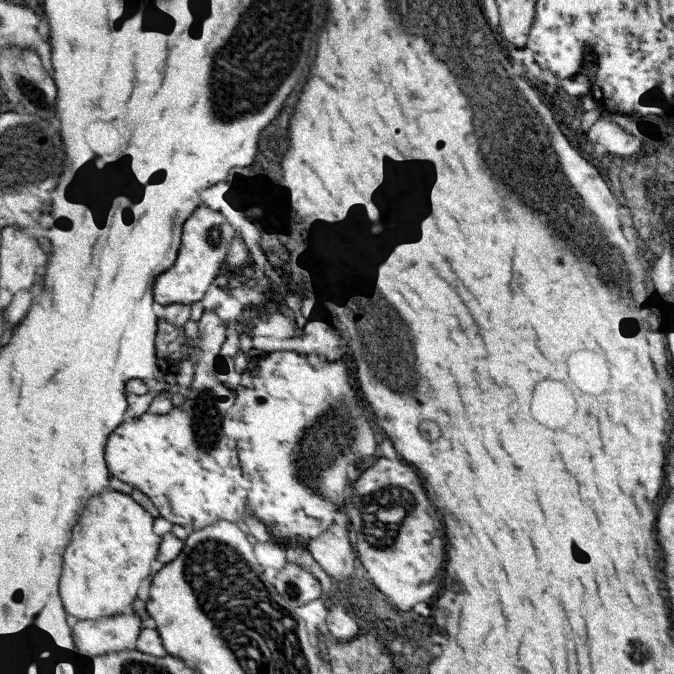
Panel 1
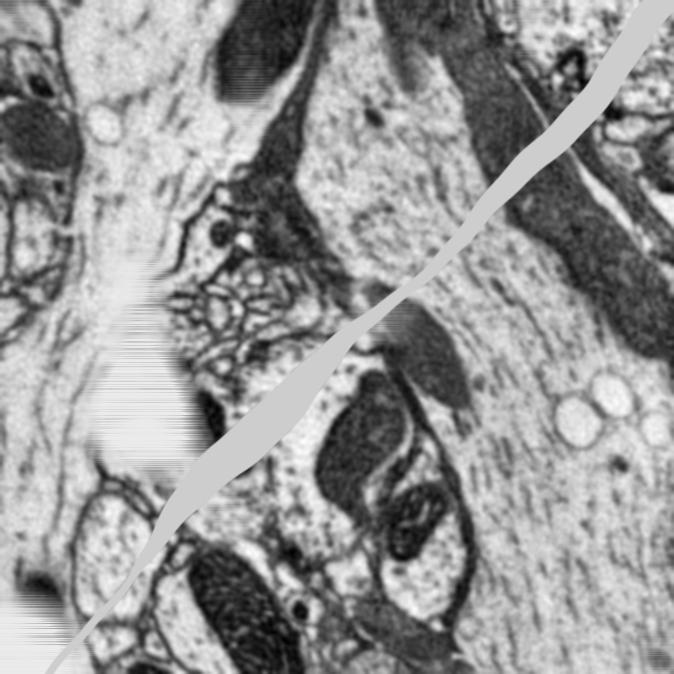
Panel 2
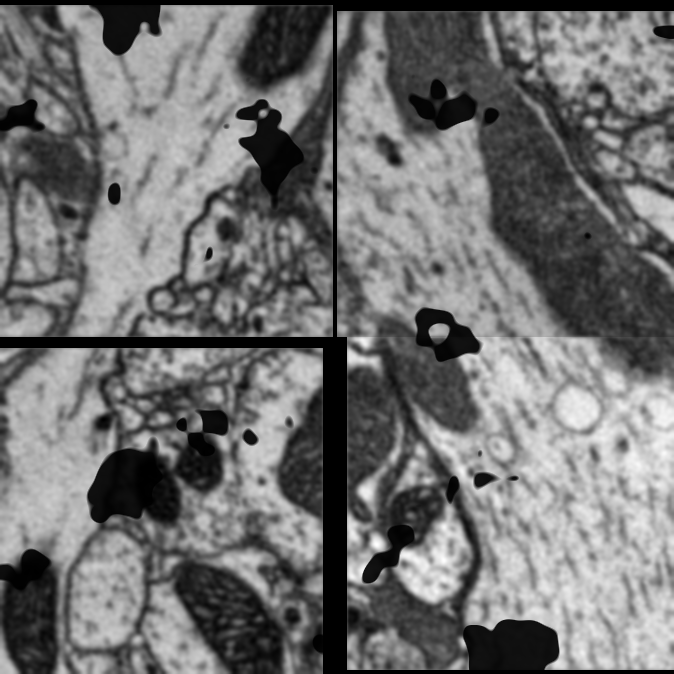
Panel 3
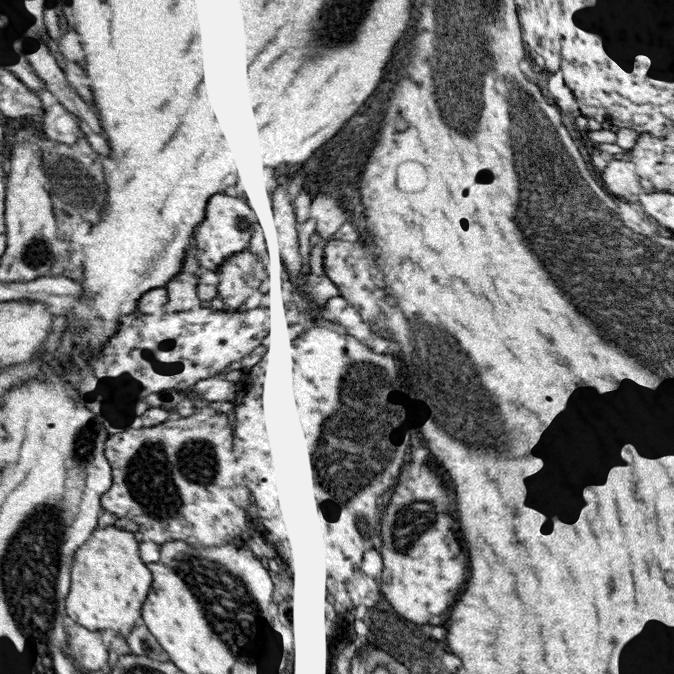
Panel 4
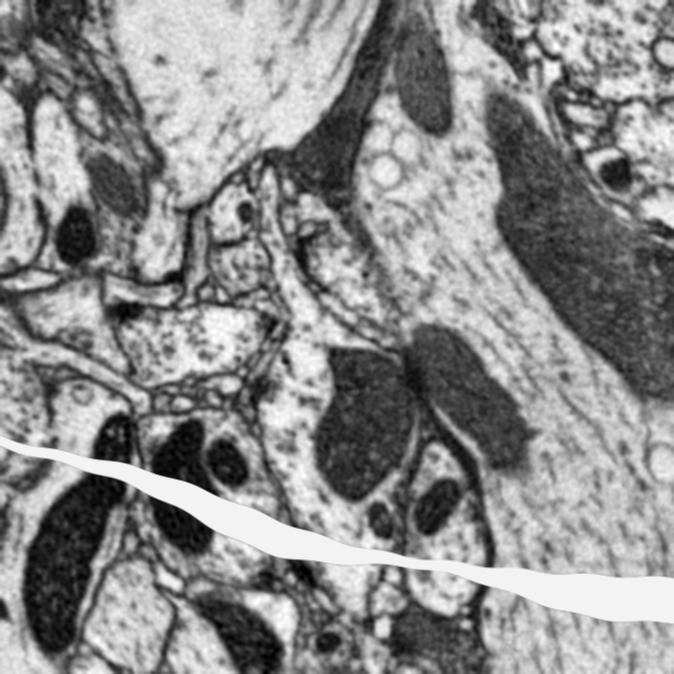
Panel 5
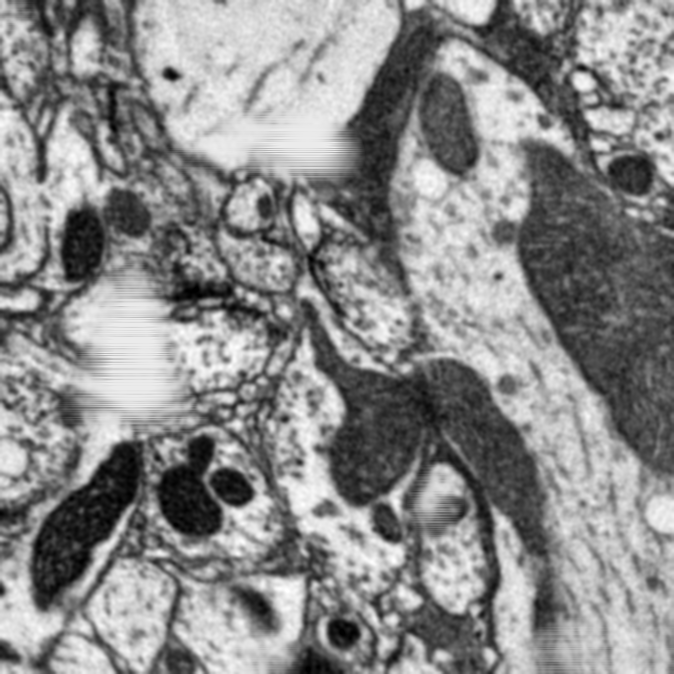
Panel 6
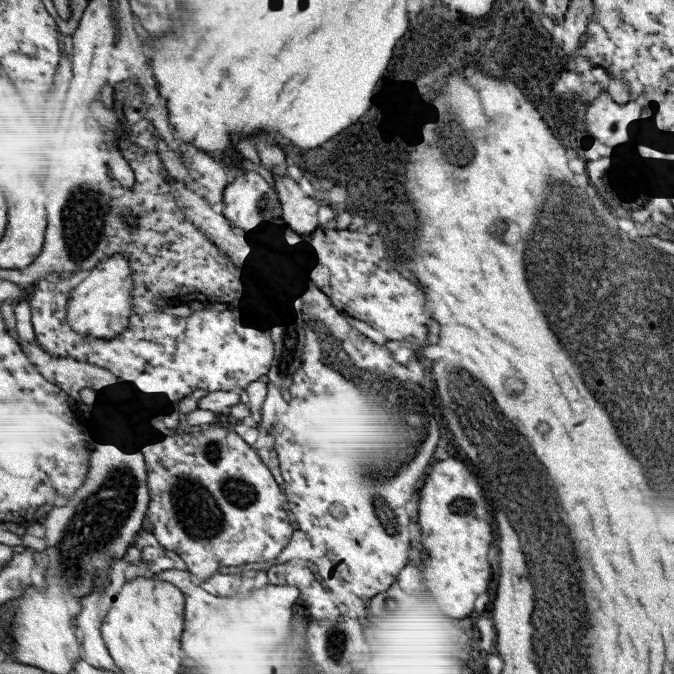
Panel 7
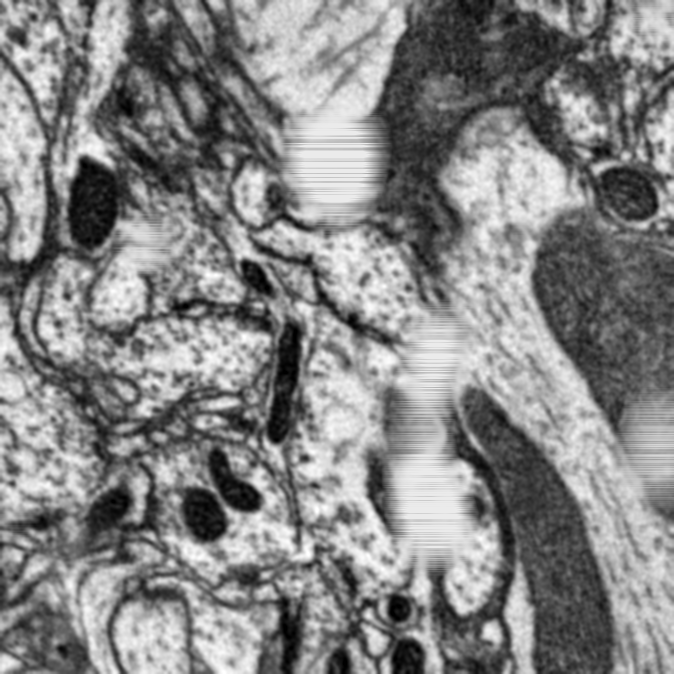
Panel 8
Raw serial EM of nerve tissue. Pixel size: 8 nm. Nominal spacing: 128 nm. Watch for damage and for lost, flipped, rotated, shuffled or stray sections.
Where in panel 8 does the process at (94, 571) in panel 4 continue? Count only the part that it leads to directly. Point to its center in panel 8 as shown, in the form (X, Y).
(151, 632)

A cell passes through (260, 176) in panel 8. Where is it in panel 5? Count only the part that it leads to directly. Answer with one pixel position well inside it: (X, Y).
(231, 214)

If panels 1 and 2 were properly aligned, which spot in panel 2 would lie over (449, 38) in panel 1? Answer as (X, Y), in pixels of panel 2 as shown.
(438, 20)

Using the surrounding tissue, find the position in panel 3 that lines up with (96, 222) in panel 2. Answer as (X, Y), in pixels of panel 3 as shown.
(90, 236)

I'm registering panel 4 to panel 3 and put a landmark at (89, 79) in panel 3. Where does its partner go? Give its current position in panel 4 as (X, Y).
(84, 80)

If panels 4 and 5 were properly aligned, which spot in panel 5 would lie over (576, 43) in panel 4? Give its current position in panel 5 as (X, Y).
(547, 5)

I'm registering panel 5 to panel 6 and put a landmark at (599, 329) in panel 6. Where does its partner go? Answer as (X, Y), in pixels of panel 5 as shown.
(601, 316)

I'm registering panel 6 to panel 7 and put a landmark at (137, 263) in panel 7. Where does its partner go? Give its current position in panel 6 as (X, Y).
(146, 265)

